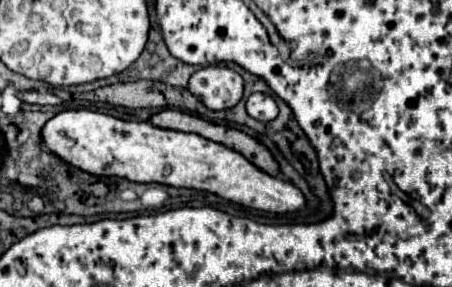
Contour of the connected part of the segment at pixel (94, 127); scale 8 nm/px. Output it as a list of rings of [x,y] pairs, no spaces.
[[[64,110],[46,122],[46,126],[42,128],[42,140],[56,156],[96,176],[120,176],[132,182],[156,182],[156,184],[166,184],[166,186],[206,190],[230,202],[242,204],[246,208],[256,208],[256,210],[274,212],[274,214],[298,212],[306,206],[304,194],[294,184],[262,172],[236,150],[230,150],[198,134],[158,128],[158,126],[152,126],[150,122],[126,122],[126,120],[120,120],[120,118],[102,114],[102,112],[94,112],[94,110]]]

